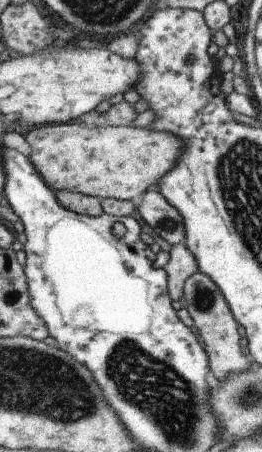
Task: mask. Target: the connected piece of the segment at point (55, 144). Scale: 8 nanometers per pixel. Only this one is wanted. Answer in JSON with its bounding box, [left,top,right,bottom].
[24,123,182,201]

